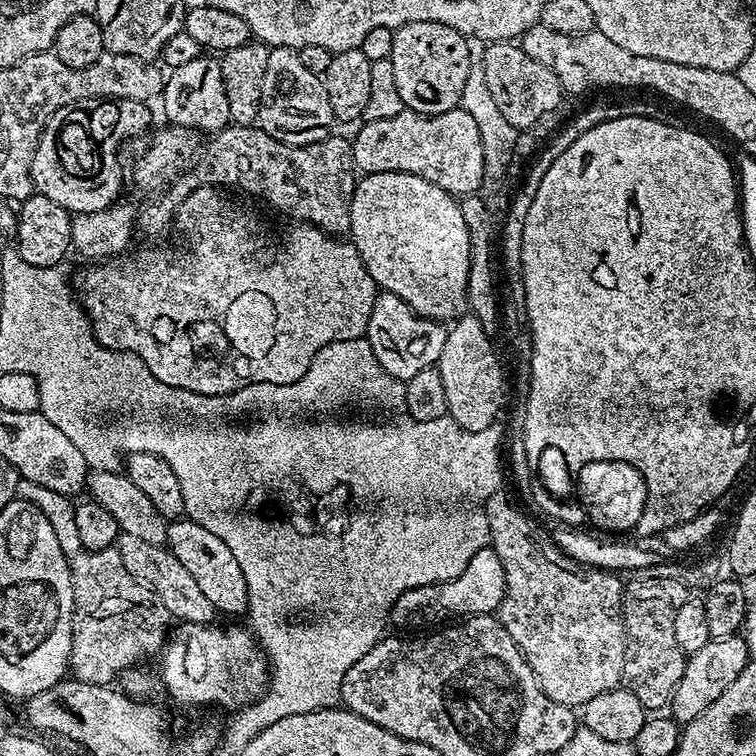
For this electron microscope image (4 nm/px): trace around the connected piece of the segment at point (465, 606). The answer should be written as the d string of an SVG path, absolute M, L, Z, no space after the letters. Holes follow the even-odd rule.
M489 546L478 550L478 554L474 554L474 558L466 562L466 570L462 570L458 578L417 588L407 588L392 607L391 619L412 628L408 630L424 630L429 626L443 625L453 618L490 616L499 609L504 597L505 584L502 562L496 551ZM427 624L432 625L427 626Z

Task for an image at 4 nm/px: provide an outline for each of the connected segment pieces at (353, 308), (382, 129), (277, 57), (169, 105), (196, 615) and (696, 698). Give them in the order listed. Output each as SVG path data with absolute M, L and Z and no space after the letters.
M216 186L194 190L174 213L176 229L172 232L172 244L164 244L161 248L140 248L137 252L121 255L119 259L108 258L93 263L93 268L81 278L80 288L78 284L78 299L88 313L92 333L102 347L112 352L132 352L141 356L158 382L207 396L225 396L248 384L289 384L302 378L322 346L339 340L358 340L367 333L370 310L374 310L378 295L376 283L370 278L358 250L347 239L337 238L307 222L293 223L293 228L286 229L281 236L272 237L267 226L250 209L235 208L223 195L227 196Z
M465 108L446 110L446 114L437 116L419 116L405 110L394 114L394 118L369 120L360 126L351 141L352 162L361 173L414 174L457 198L479 193L486 182L482 134L478 134L478 122Z
M273 47L268 53L266 68L262 74L261 104L258 119L260 129L266 134L270 134L270 138L278 138L287 144L299 144L317 139L318 134L323 133L327 129L324 127L330 122L333 123L333 120L330 98L326 98L323 79L310 74L310 70L306 70L306 66L302 66L302 58L297 49Z
M202 54L194 58L194 62L171 69L164 81L163 100L164 112L168 115L167 123L180 130L193 128L196 132L215 134L228 127L232 119L220 61L212 54Z
M123 534L118 541L118 551L126 570L134 574L136 580L141 580L152 589L152 592L166 606L173 621L184 620L185 625L189 624L210 624L217 619L218 613L215 606L202 594L198 582L178 562L178 558L172 553L172 549L162 544L151 544L142 542L142 538L134 538L134 534Z
M743 635L708 640L702 650L691 653L684 661L682 676L672 691L671 718L680 726L694 722L694 718L698 718L698 714L702 714L702 710L706 710L706 706L710 706L710 702L714 702L722 690L726 690L726 686L730 686L730 682L748 665L749 659L748 643Z

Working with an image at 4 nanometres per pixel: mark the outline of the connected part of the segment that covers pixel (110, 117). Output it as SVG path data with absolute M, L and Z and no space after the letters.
M97 98L58 109L48 120L32 159L35 191L58 202L70 214L96 212L115 205L124 188L120 147L152 124L152 116L144 108L147 107L138 100Z

